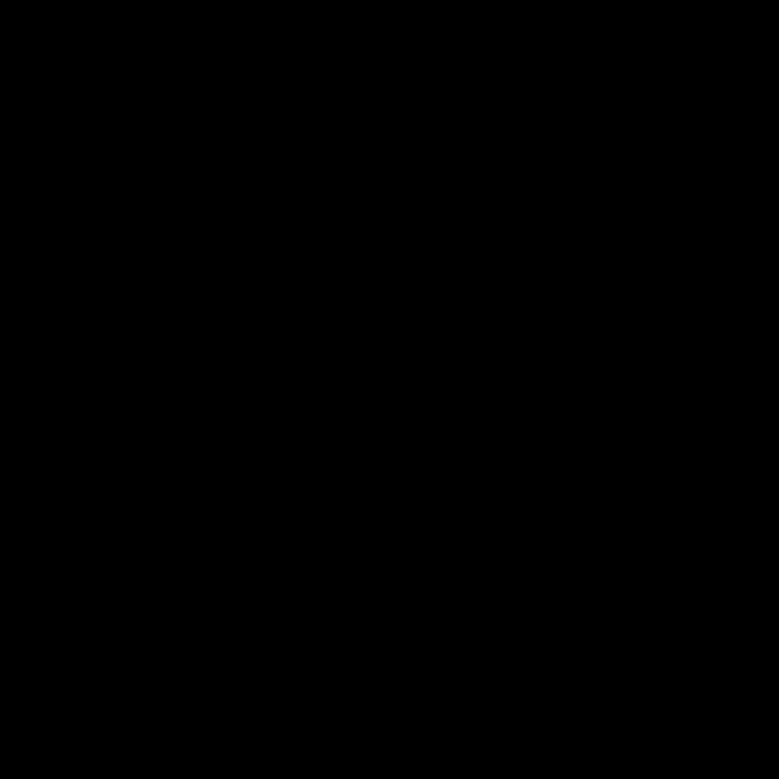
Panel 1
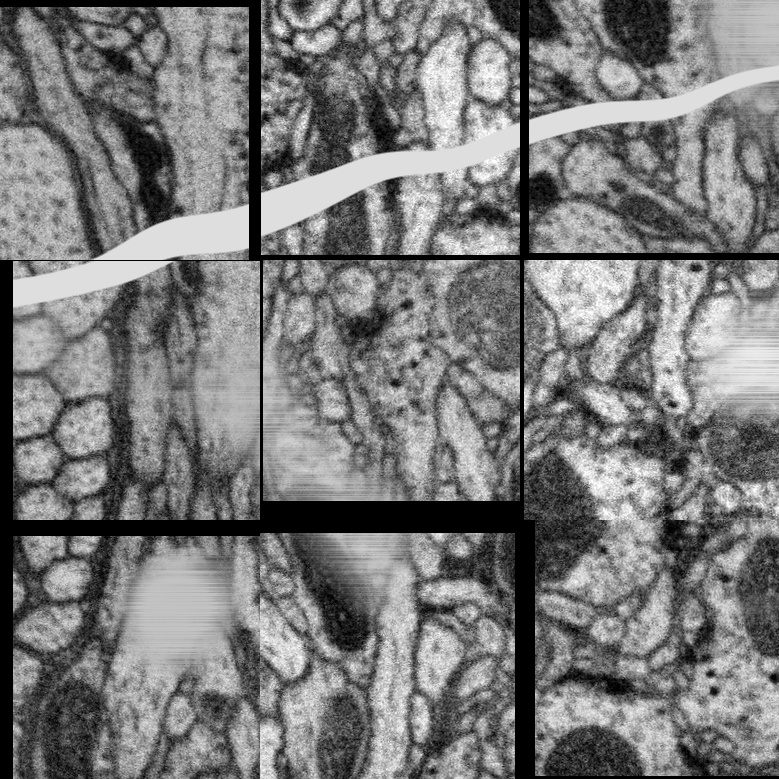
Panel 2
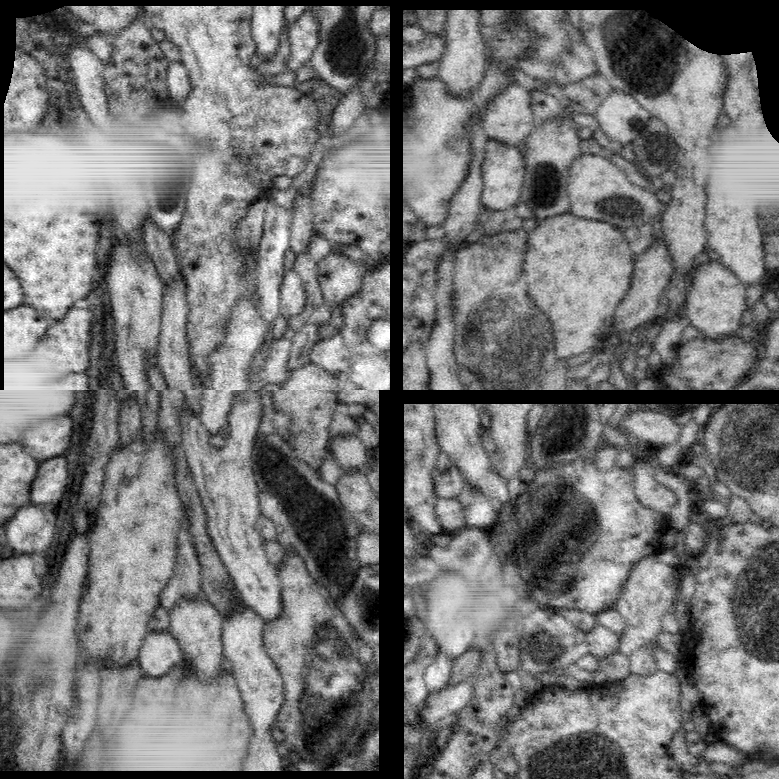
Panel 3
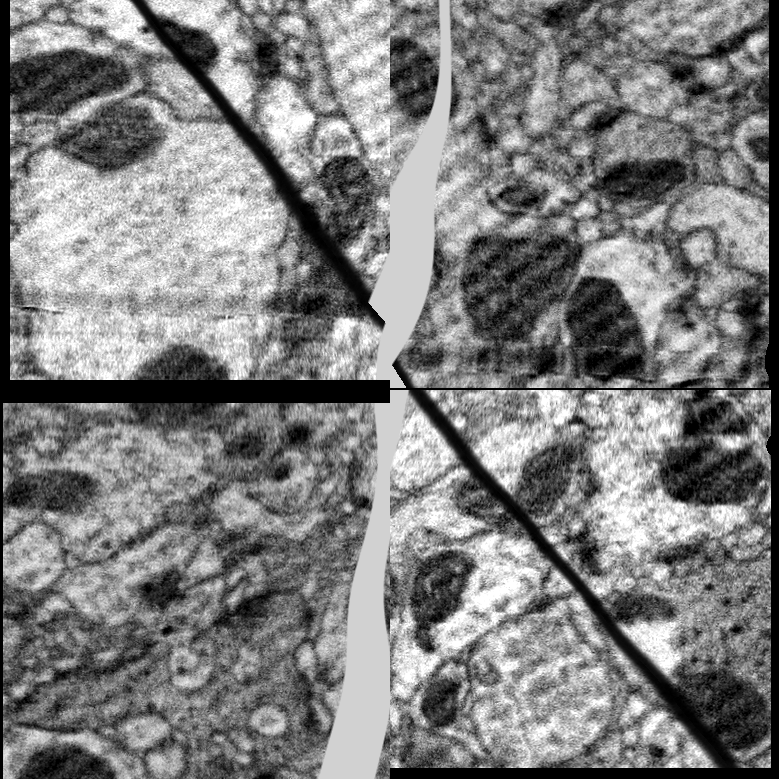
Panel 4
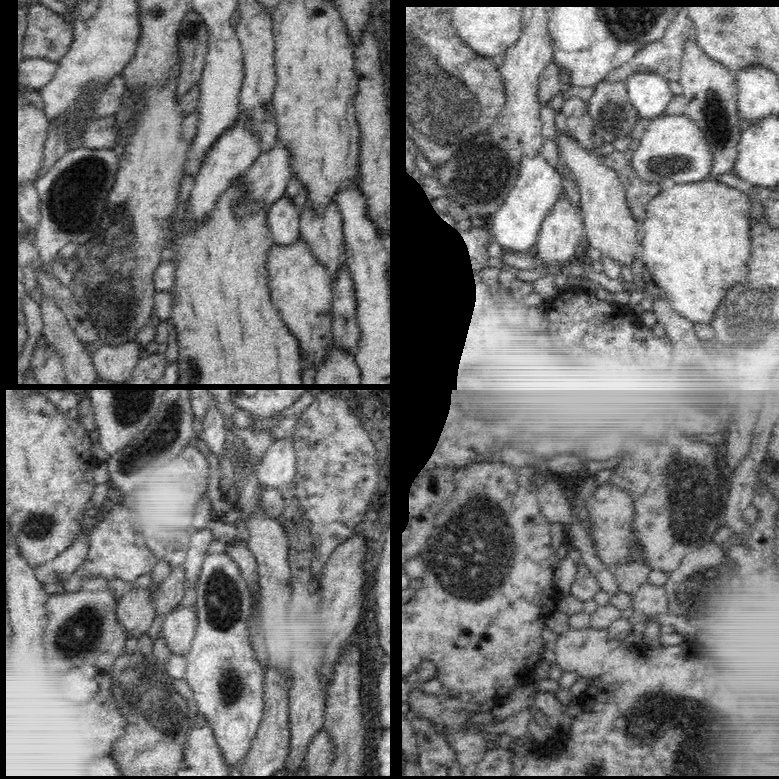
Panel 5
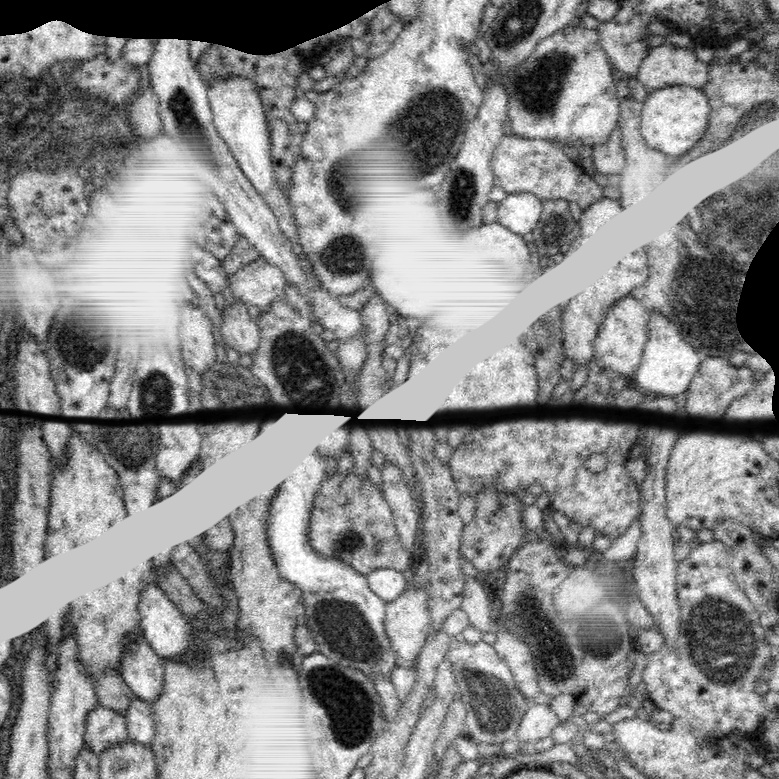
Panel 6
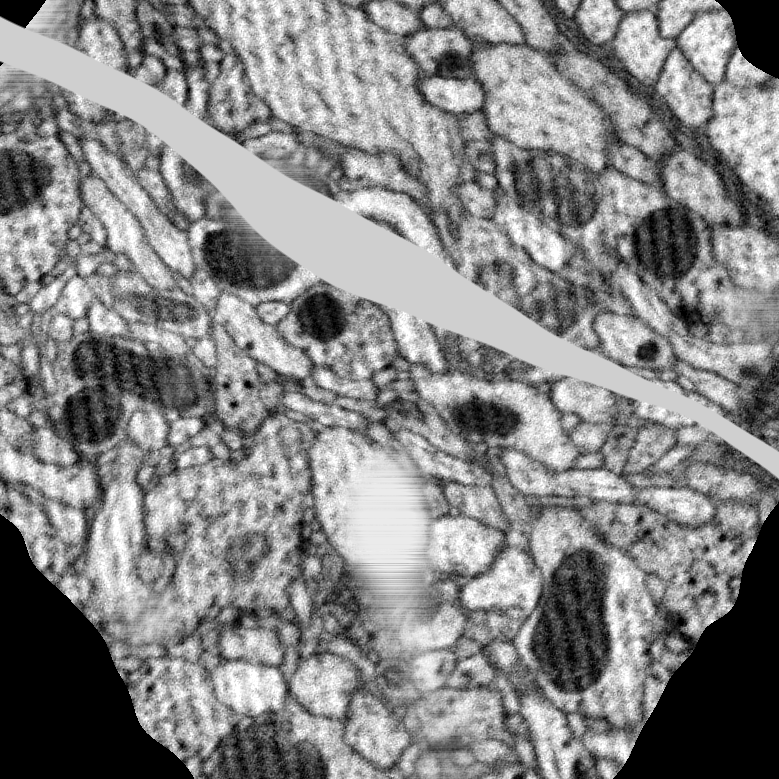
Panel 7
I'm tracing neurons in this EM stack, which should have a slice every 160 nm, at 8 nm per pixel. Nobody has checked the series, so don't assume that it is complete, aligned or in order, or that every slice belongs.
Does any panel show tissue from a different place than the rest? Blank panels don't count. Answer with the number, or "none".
4

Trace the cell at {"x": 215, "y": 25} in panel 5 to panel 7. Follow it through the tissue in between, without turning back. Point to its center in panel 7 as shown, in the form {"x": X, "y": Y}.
{"x": 545, "y": 246}

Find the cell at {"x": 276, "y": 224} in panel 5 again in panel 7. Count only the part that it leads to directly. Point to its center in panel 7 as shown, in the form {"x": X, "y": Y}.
{"x": 402, "y": 21}

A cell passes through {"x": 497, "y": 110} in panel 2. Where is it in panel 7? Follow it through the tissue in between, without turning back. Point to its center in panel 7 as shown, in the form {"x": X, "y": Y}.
{"x": 463, "y": 546}

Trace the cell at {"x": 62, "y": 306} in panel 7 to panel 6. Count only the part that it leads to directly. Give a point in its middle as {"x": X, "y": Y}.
{"x": 537, "y": 723}

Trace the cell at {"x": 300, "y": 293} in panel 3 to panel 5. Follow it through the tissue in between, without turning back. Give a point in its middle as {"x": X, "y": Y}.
{"x": 179, "y": 625}

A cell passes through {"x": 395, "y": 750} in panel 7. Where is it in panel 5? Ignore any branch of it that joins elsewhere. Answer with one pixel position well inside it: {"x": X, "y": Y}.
{"x": 608, "y": 224}

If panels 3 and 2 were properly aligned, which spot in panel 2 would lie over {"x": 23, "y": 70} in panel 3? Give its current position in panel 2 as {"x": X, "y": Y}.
{"x": 1, "y": 48}

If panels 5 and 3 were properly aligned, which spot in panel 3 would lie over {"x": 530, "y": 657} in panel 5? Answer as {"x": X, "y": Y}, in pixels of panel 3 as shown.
{"x": 712, "y": 717}

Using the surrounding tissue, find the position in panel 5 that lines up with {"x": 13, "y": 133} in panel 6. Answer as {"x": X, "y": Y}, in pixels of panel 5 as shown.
{"x": 358, "y": 407}

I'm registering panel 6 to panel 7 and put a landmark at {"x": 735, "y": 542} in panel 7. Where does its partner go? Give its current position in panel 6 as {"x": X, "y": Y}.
{"x": 224, "y": 70}

